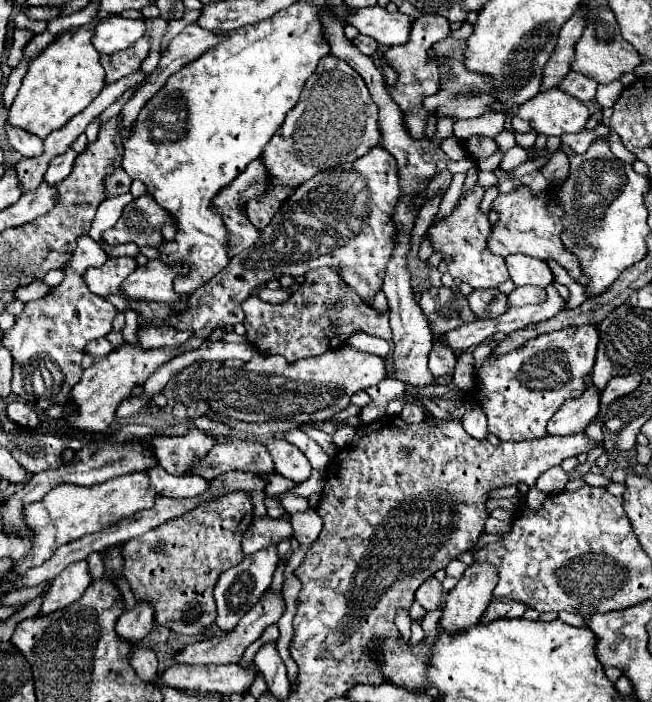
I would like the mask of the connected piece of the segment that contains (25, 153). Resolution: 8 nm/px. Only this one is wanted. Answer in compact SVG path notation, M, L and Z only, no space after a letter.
M6 125L6 133L10 139L10 145L22 157L38 157L44 153L44 145L42 145L40 137L34 137L32 133L26 133L22 129L10 129L10 125Z

